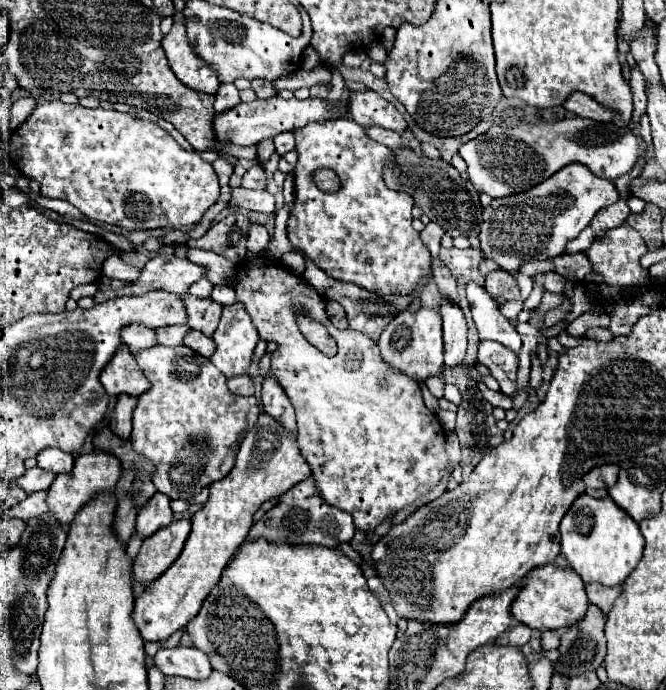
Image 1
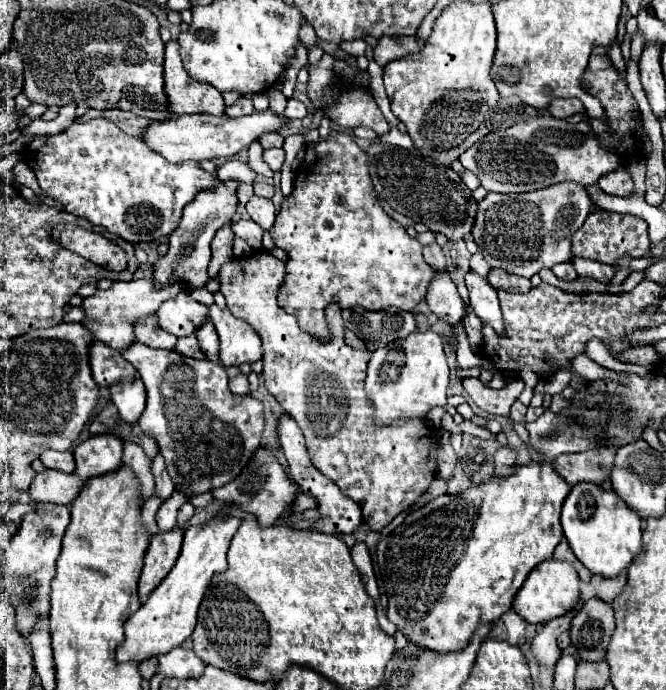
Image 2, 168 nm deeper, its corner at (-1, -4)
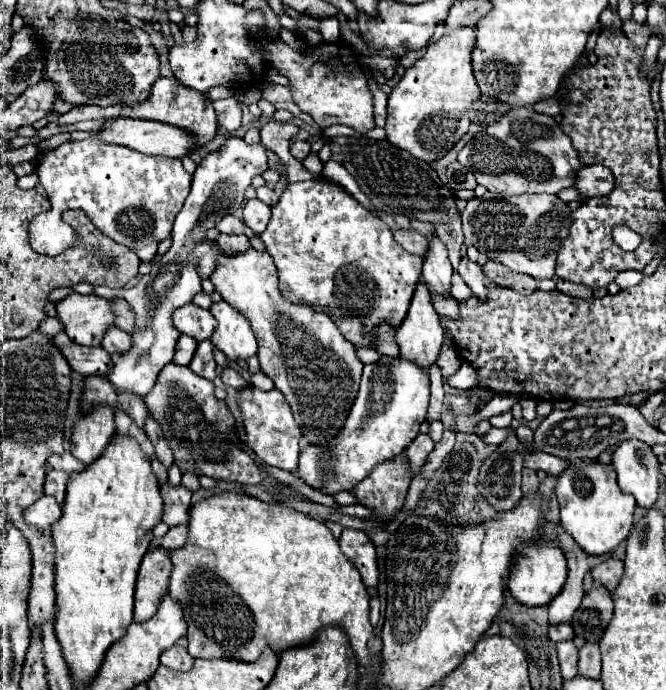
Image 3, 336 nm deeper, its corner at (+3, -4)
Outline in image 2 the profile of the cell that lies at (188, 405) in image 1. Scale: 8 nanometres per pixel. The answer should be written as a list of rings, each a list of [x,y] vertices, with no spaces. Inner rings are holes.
[[[132,342],[122,356],[138,370],[144,380],[148,402],[140,418],[140,428],[144,434],[150,434],[166,460],[168,474],[172,476],[176,490],[184,492],[188,498],[192,494],[210,492],[212,488],[232,482],[254,456],[260,446],[260,436],[264,428],[262,420],[262,402],[252,396],[236,396],[228,388],[226,370],[220,364],[210,364],[206,360],[184,358],[174,350],[154,350],[142,342]]]

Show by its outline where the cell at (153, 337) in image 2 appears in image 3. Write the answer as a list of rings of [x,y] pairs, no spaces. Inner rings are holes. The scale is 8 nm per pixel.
[[[118,298],[118,302],[114,302],[114,312],[116,312],[116,326],[132,334],[134,332],[134,310],[130,308],[130,304]]]

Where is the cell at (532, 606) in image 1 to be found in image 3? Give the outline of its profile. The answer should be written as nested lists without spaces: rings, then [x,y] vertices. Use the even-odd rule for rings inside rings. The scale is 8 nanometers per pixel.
[[[534,542],[534,544],[522,544],[516,554],[518,560],[514,560],[514,568],[510,572],[510,594],[524,606],[536,608],[536,606],[548,606],[554,596],[564,588],[568,568],[566,568],[566,556],[560,548],[556,548],[552,542]]]

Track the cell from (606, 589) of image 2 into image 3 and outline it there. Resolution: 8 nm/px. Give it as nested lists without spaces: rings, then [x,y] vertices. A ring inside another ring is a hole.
[[[608,558],[606,562],[600,562],[598,566],[592,568],[592,578],[594,582],[606,586],[606,590],[614,590],[624,574],[624,562],[618,558]]]

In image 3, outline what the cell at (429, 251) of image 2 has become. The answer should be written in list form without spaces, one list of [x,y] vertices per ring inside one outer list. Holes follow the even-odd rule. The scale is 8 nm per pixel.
[[[400,228],[394,232],[394,238],[398,244],[402,244],[404,250],[408,250],[410,254],[416,254],[416,256],[426,256],[428,246],[430,246],[428,240],[420,232],[416,232],[414,228],[408,228],[408,230]]]

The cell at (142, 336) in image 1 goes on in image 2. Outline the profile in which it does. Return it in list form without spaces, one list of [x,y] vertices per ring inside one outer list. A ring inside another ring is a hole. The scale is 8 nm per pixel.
[[[142,278],[142,280],[130,280],[130,282],[114,282],[108,290],[96,290],[94,296],[88,296],[82,300],[82,310],[84,310],[84,320],[82,324],[90,328],[92,336],[106,346],[114,350],[126,350],[134,342],[134,332],[132,326],[136,320],[142,316],[148,316],[160,308],[160,302],[170,300],[182,292],[182,284],[172,284],[162,290],[154,288],[154,278]]]

